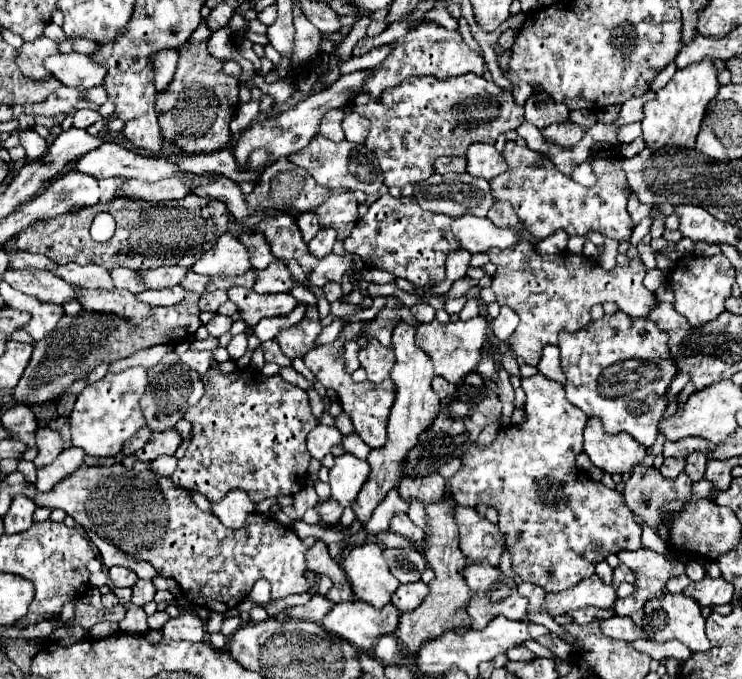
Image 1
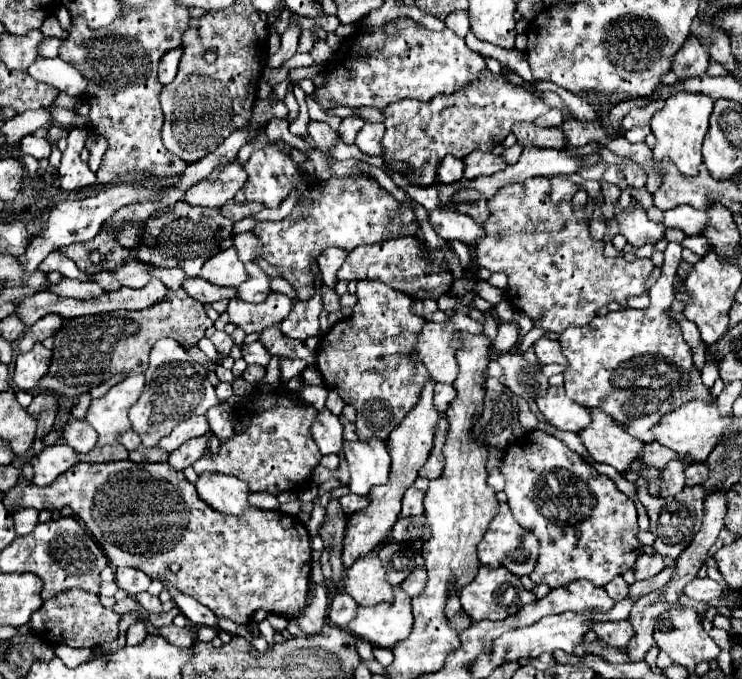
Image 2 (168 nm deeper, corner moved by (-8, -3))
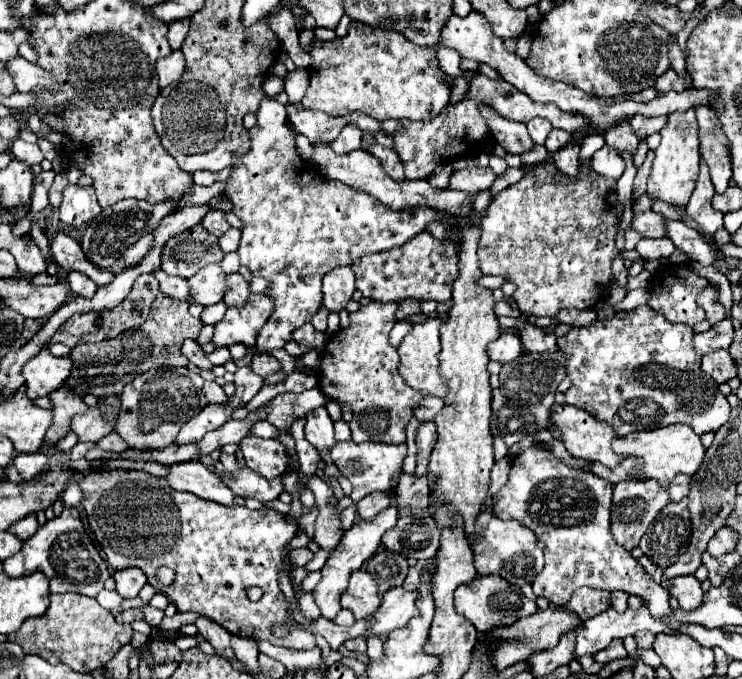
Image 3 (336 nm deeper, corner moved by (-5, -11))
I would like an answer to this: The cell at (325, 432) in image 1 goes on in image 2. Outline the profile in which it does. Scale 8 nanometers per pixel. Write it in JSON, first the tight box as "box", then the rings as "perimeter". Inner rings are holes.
{"box":[312,409,342,455],"perimeter":[[[328,409],[318,413],[312,427],[312,439],[316,441],[322,455],[338,453],[342,449],[342,423]]]}

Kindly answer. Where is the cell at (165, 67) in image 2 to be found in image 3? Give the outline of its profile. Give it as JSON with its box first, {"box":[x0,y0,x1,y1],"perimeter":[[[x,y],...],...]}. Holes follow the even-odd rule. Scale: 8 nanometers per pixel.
{"box":[157,51,185,89],"perimeter":[[[173,51],[169,57],[163,57],[157,61],[157,77],[159,77],[159,87],[165,89],[173,81],[177,81],[183,71],[185,71],[185,59],[181,51]]]}

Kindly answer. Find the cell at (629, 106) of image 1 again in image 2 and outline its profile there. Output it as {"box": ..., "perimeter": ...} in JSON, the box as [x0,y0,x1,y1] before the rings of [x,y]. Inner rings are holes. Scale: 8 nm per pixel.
{"box":[622,100,665,131],"perimeter":[[[662,100],[655,101],[646,105],[646,107],[638,107],[638,109],[632,109],[624,119],[622,119],[622,129],[628,131],[628,129],[634,129],[634,127],[644,127],[644,125],[650,125],[650,119],[654,115],[654,111],[658,111],[660,107],[664,107],[665,102]]]}

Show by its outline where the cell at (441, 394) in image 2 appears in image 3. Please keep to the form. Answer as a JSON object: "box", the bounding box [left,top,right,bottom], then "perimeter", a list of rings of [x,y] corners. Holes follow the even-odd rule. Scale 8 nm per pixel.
{"box":[413,397,443,421],"perimeter":[[[423,397],[419,407],[413,411],[419,421],[433,421],[433,417],[443,409],[443,401],[439,397]]]}

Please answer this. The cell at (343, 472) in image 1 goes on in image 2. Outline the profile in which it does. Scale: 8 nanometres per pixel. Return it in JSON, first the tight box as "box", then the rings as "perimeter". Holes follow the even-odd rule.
{"box":[344,441,390,495],"perimeter":[[[344,441],[344,455],[350,471],[348,489],[356,495],[368,495],[376,483],[386,483],[390,473],[390,455],[386,441]]]}

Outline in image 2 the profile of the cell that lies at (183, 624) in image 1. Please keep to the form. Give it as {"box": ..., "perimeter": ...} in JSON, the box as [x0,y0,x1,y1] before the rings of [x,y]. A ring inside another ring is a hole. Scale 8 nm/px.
{"box":[160,625,196,647],"perimeter":[[[168,625],[160,629],[160,635],[174,643],[176,647],[192,647],[196,643],[196,629],[194,627],[176,627]]]}

